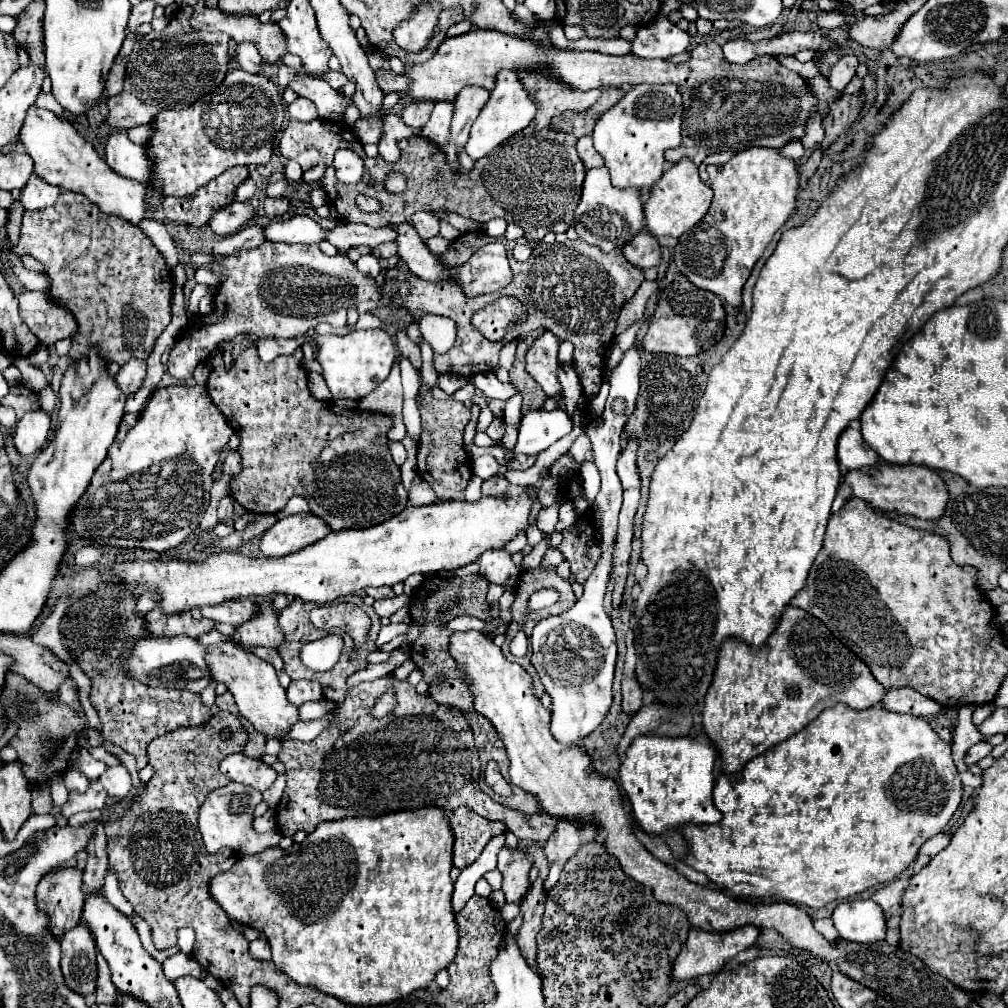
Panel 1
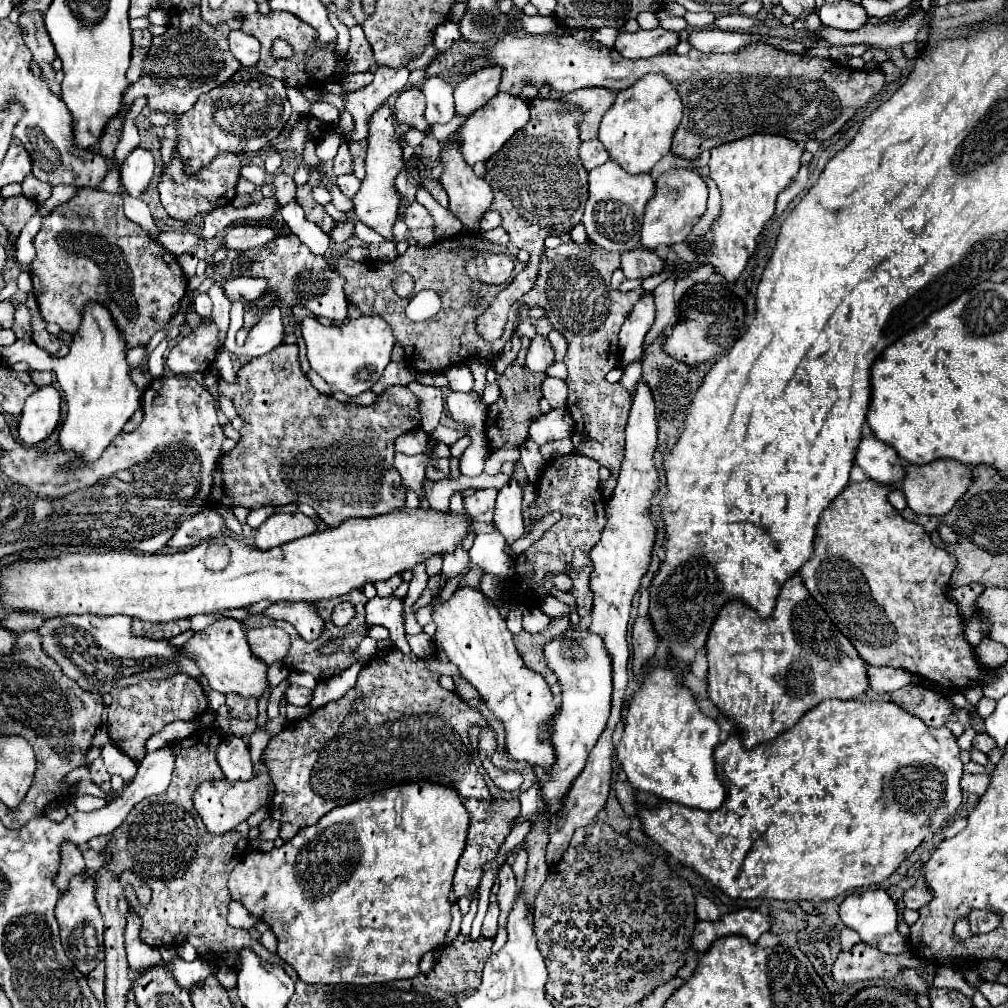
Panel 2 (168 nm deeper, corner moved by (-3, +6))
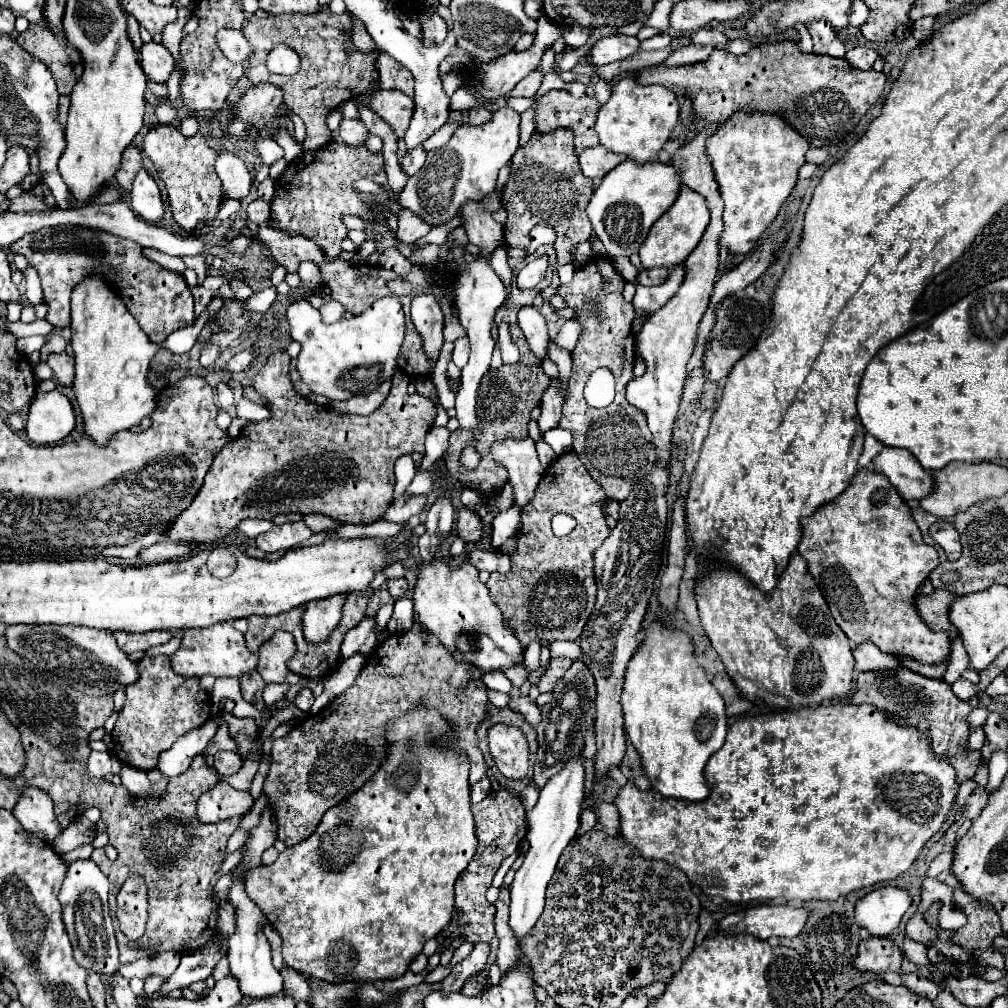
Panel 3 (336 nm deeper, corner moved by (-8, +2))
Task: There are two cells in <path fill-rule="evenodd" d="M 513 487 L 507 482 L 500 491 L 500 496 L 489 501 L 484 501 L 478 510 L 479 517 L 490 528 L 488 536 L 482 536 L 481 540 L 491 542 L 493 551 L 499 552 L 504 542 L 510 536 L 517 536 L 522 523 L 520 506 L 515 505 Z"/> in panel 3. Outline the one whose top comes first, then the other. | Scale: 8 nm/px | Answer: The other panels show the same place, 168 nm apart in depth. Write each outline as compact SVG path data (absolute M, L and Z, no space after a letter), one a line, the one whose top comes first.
M507 482L500 491L500 496L489 501L484 501L480 509L478 510L479 517L484 520L490 528L490 534L488 536L482 536L481 540L491 542L492 538L492 520L496 514L500 514L504 510L508 510L510 506L515 505L515 498L513 493L513 487Z
M512 505L508 510L496 514L492 520L491 543L493 551L499 552L510 536L517 536L521 523L521 509L518 505Z

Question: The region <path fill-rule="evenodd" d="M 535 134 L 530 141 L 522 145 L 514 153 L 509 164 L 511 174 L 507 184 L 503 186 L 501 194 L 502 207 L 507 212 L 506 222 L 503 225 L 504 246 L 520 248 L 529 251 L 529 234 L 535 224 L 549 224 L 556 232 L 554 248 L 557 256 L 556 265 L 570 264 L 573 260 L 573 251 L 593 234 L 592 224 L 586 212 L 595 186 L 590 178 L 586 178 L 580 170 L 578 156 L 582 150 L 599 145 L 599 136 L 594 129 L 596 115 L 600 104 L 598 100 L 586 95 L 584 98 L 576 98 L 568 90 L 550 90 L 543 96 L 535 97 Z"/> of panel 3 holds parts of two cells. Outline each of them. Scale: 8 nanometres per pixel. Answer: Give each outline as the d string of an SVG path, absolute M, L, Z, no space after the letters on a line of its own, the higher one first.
M550 90L543 96L535 97L535 116L534 127L535 133L547 134L556 131L558 128L566 128L572 131L574 140L574 149L576 153L582 152L586 148L592 148L599 145L599 136L594 129L596 115L600 104L598 100L586 95L584 98L576 98L568 90Z
M558 128L547 134L535 133L511 158L511 174L500 198L507 212L503 225L504 246L529 251L531 228L535 224L549 224L557 235L553 245L558 267L570 264L574 249L593 234L586 207L595 186L592 179L586 178L580 170L579 153L574 149L573 140L572 131L566 128Z

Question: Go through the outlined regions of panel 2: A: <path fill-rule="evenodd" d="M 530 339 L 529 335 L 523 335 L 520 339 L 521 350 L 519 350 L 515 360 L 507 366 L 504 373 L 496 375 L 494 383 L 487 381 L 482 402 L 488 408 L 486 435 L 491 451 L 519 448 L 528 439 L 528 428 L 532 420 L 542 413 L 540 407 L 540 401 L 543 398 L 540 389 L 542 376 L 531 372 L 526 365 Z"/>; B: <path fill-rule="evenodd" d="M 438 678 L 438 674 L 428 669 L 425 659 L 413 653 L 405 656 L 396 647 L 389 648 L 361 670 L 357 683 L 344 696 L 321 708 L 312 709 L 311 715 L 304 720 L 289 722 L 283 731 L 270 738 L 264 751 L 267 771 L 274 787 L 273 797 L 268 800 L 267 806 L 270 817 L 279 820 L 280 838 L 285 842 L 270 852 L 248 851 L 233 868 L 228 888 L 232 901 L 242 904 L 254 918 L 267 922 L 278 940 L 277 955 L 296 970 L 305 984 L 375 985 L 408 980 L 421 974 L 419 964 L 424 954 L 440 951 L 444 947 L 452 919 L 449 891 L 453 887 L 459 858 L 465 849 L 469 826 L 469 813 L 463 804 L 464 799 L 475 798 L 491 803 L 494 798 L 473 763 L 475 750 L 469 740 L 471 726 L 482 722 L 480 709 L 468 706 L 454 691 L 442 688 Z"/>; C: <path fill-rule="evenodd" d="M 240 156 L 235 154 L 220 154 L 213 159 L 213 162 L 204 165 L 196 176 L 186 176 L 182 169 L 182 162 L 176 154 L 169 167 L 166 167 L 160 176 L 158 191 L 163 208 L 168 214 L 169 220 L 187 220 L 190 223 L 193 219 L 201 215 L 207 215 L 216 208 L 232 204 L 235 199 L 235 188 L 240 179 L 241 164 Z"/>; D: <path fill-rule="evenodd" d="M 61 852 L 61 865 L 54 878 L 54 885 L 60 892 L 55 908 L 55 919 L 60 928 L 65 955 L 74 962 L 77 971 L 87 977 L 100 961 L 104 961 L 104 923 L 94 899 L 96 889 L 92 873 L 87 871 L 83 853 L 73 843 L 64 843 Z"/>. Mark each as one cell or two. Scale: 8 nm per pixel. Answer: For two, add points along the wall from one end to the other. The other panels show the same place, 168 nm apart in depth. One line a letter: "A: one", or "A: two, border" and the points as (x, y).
A: two, border (496, 382), (499, 387), (499, 395), (488, 409)
B: two, border (464, 798), (452, 787), (439, 783), (424, 780), (400, 783), (335, 807), (285, 841)
C: one
D: two, border (87, 873), (82, 872), (75, 875), (69, 881), (68, 889), (60, 895)

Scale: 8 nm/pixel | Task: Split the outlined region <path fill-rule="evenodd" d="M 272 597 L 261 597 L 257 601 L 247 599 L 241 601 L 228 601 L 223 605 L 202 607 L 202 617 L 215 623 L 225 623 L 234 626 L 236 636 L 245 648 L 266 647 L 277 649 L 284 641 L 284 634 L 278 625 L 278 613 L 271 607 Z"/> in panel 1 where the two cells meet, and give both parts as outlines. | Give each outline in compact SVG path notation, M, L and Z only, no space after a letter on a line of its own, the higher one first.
M272 597L257 599L261 613L236 629L236 636L245 648L266 647L277 649L284 641L278 625L278 613L271 607Z
M244 599L224 602L223 605L202 607L200 612L202 617L210 621L225 623L238 629L248 621L253 621L253 618L257 617L261 610L257 601Z

